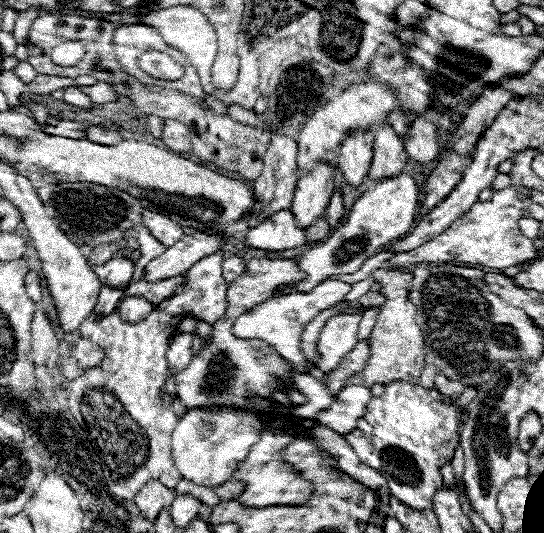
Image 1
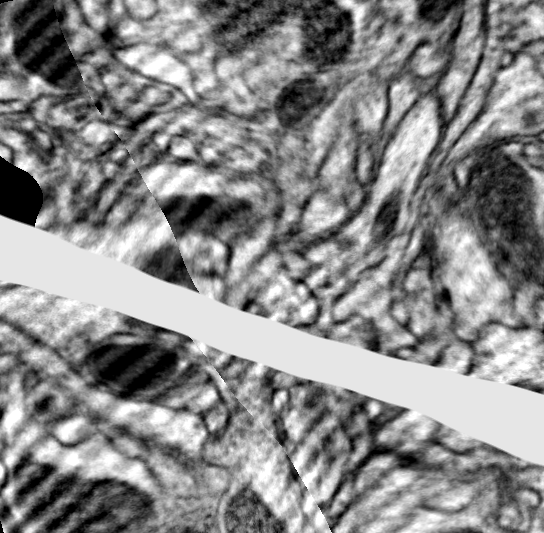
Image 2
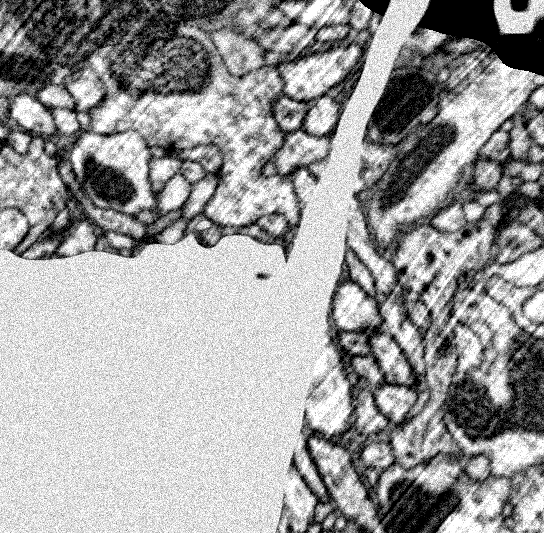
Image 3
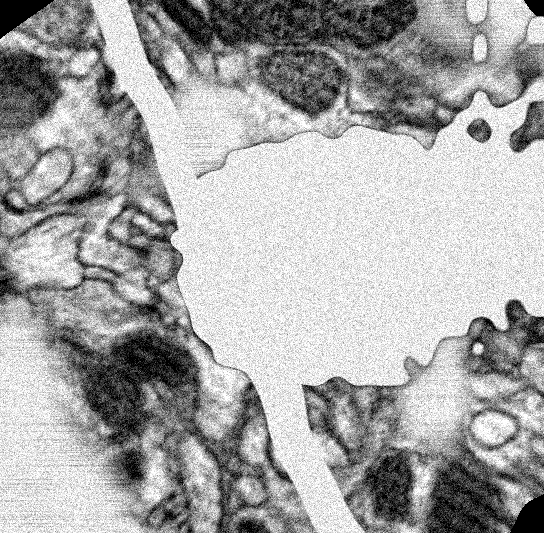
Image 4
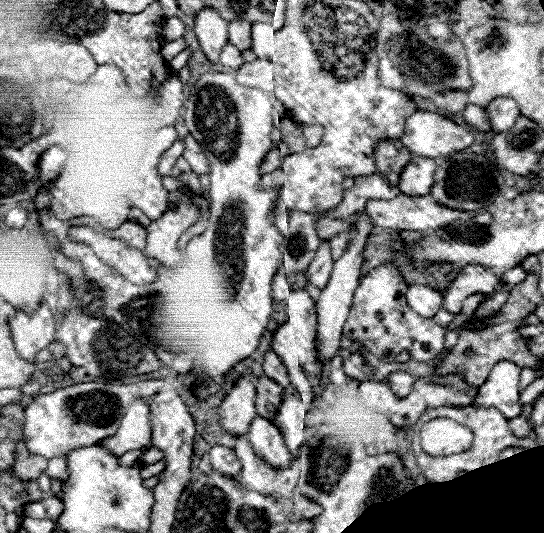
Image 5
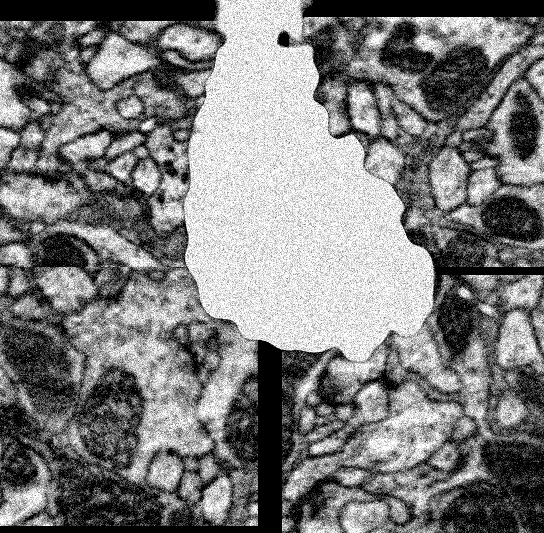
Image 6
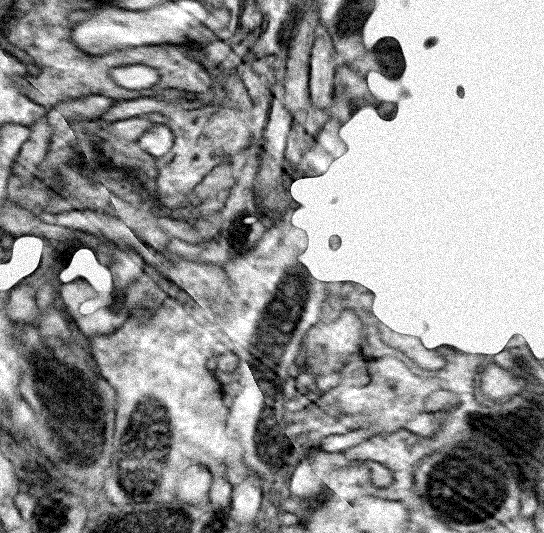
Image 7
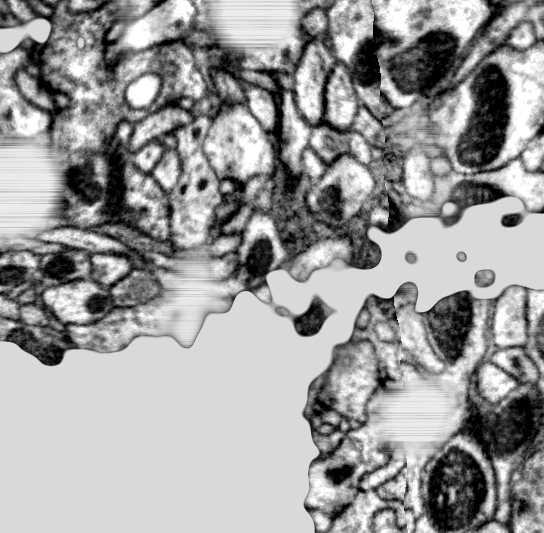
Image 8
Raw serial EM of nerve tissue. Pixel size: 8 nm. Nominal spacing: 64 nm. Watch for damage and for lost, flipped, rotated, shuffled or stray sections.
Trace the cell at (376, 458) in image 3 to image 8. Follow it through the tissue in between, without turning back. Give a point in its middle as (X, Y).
(377, 134)

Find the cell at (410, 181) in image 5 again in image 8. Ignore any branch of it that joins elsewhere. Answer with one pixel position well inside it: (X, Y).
(109, 267)

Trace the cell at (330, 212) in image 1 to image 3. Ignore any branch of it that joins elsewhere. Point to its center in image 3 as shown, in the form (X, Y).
(367, 367)

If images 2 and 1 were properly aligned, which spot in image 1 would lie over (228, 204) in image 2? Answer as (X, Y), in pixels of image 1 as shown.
(201, 205)

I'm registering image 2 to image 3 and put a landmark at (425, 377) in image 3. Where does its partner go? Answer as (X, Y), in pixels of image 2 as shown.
(332, 99)

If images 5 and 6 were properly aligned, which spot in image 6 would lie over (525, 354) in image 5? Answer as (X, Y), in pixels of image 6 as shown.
(75, 80)

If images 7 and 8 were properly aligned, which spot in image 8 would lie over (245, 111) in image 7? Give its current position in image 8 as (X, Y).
(249, 125)

